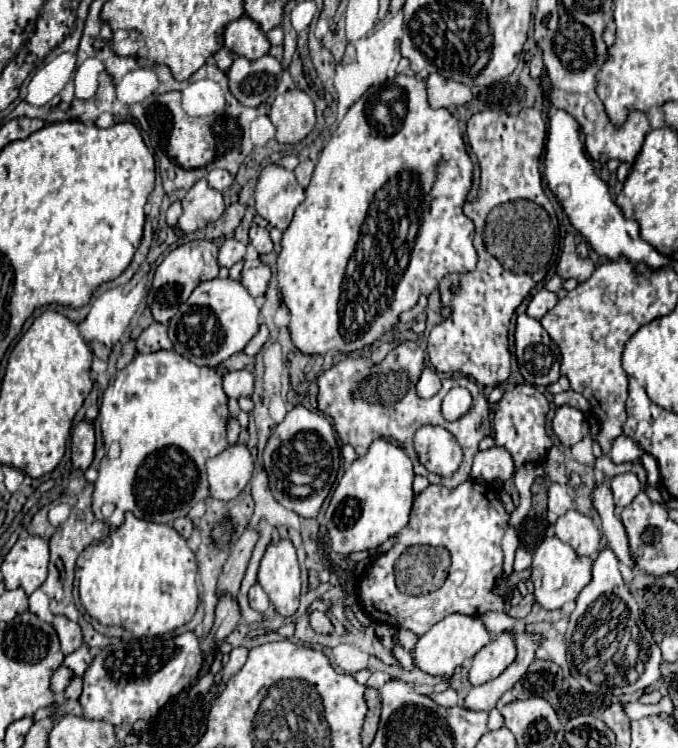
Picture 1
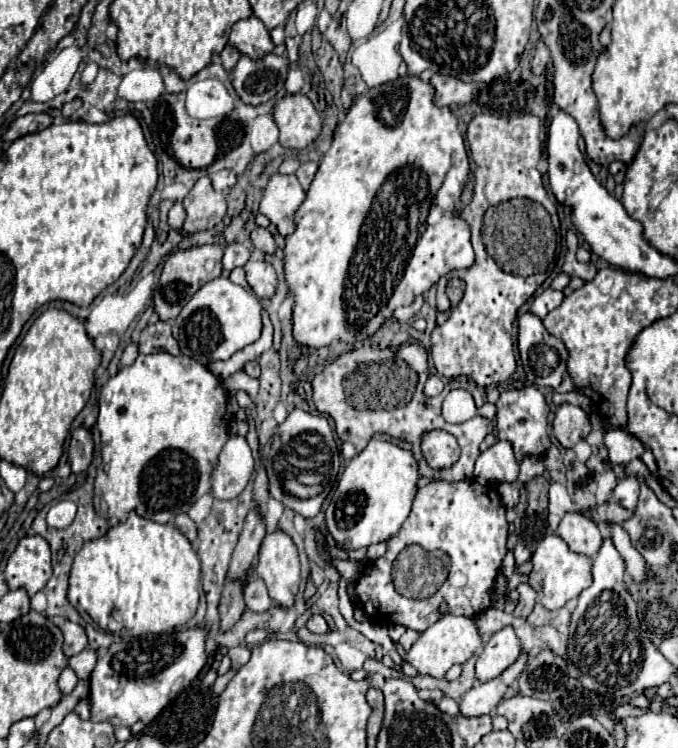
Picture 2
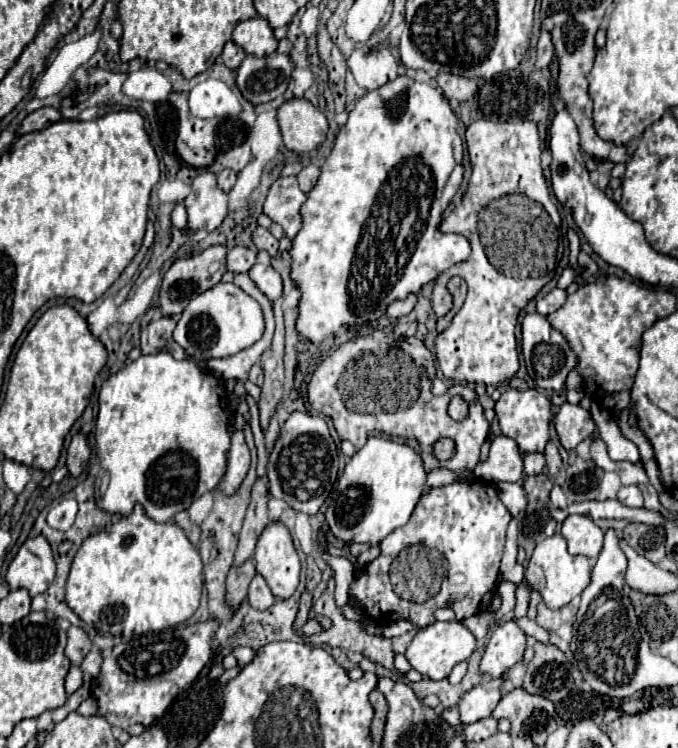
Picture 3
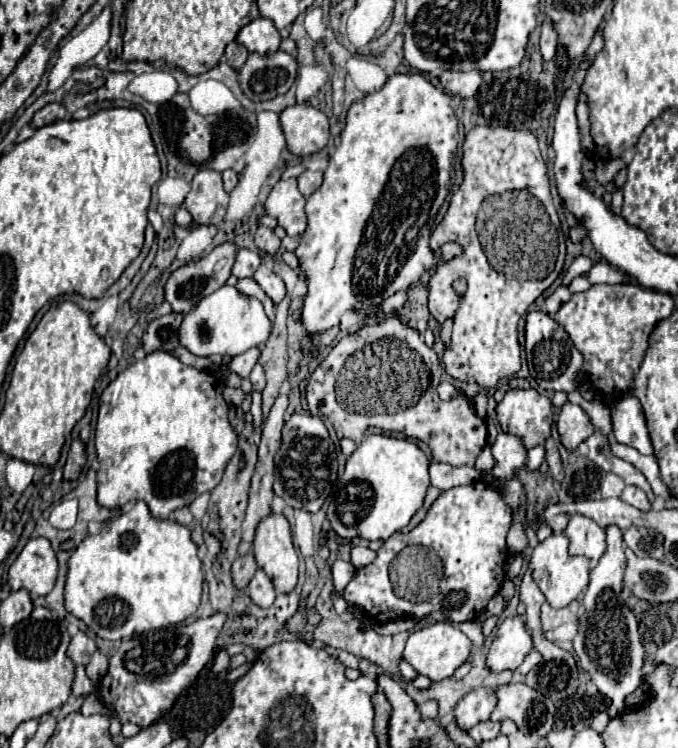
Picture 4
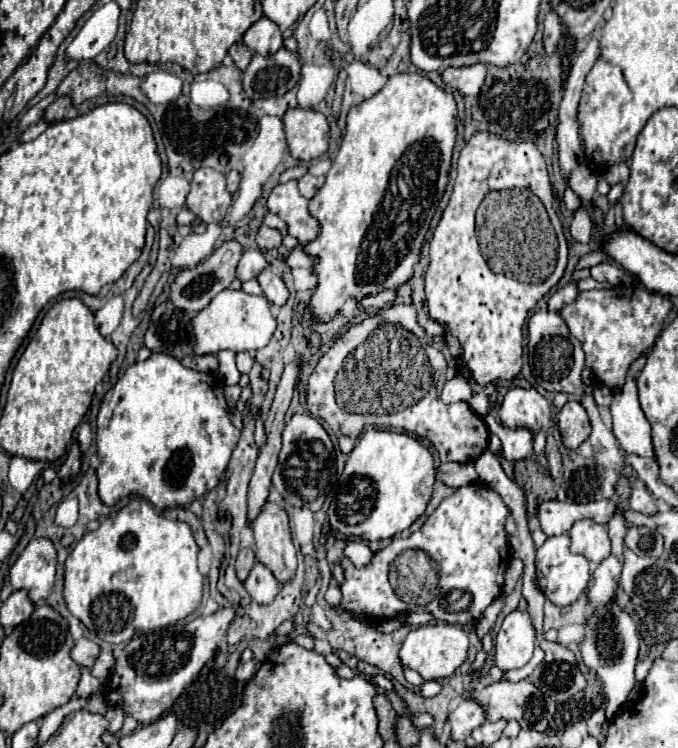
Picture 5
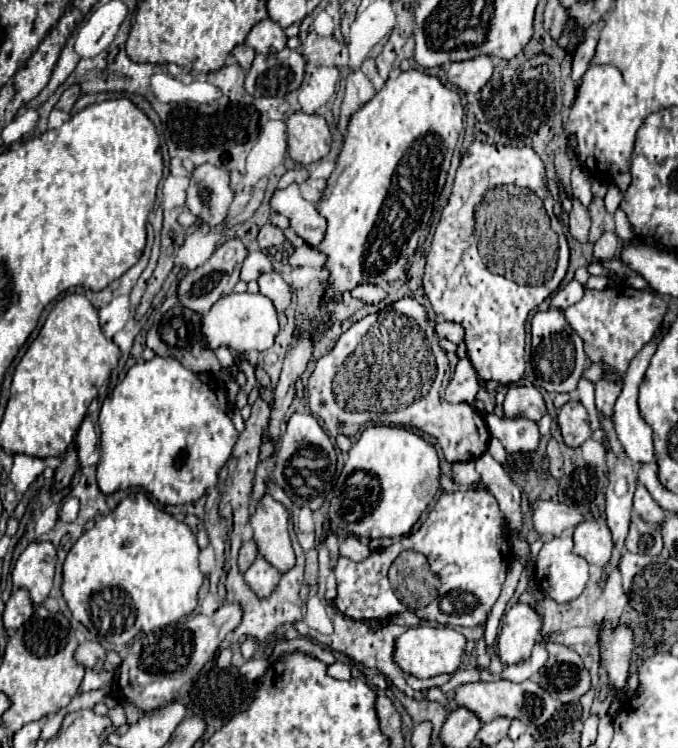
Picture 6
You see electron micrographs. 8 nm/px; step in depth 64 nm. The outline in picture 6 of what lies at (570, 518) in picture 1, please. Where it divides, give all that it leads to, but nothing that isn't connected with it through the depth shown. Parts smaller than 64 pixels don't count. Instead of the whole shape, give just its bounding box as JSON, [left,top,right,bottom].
[574,520,612,568]

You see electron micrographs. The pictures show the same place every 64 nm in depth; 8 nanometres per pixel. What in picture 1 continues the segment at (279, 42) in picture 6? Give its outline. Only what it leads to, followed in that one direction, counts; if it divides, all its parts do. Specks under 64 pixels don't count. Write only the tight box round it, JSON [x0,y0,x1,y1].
[222,16,270,60]

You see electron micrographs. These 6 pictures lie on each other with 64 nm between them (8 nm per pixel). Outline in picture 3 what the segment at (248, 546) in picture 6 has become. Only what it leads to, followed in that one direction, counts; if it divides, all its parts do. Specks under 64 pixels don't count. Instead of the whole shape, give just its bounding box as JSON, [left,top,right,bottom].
[226,560,256,610]

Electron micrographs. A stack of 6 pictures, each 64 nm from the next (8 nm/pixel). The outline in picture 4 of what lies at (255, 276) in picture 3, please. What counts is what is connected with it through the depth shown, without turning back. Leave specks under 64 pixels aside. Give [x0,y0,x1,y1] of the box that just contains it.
[254,266,286,304]

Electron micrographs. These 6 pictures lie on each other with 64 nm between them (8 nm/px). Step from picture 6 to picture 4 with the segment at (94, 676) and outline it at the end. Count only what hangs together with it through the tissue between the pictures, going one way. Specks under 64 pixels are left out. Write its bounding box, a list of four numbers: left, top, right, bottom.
[72,666,94,696]

